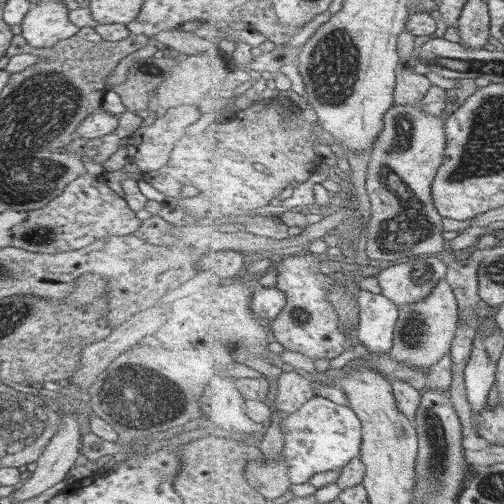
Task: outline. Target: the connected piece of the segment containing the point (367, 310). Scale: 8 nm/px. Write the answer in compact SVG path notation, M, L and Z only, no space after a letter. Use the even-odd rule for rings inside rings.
M362 291L358 301L361 316L357 337L366 349L366 354L390 353L400 308L387 296L375 292Z

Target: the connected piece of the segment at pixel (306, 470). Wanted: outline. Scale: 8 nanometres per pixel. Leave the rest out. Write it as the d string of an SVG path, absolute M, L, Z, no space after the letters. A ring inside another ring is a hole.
M315 396L309 402L303 404L299 409L286 413L281 422L283 433L283 454L290 466L292 483L305 484L310 482L315 474L331 472L332 470L345 469L355 458L362 454L363 423L359 415L350 407L335 404L323 396Z

